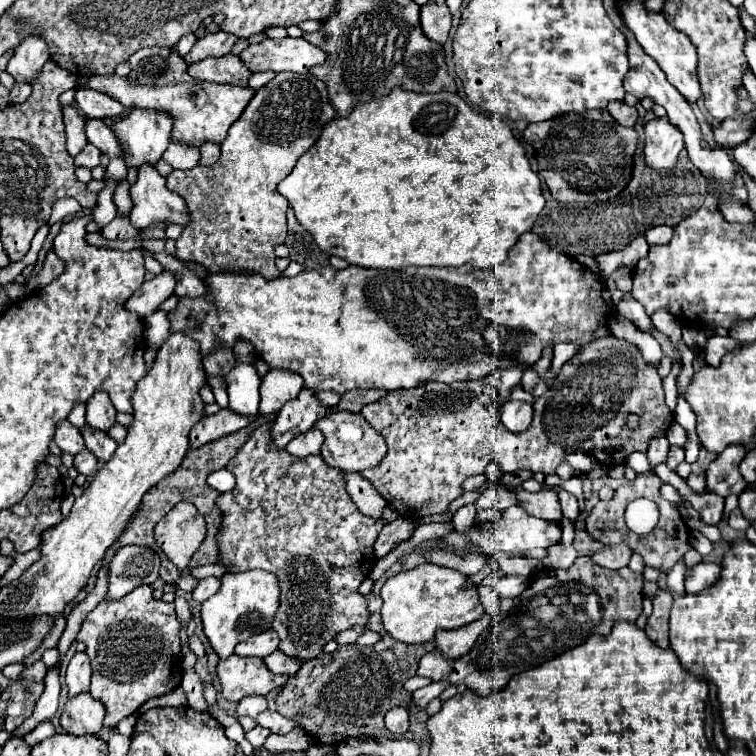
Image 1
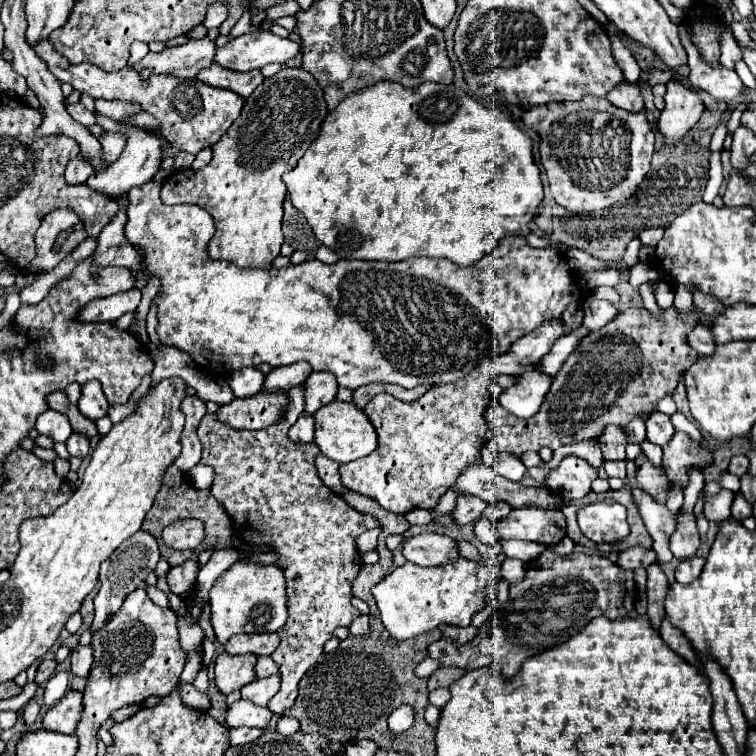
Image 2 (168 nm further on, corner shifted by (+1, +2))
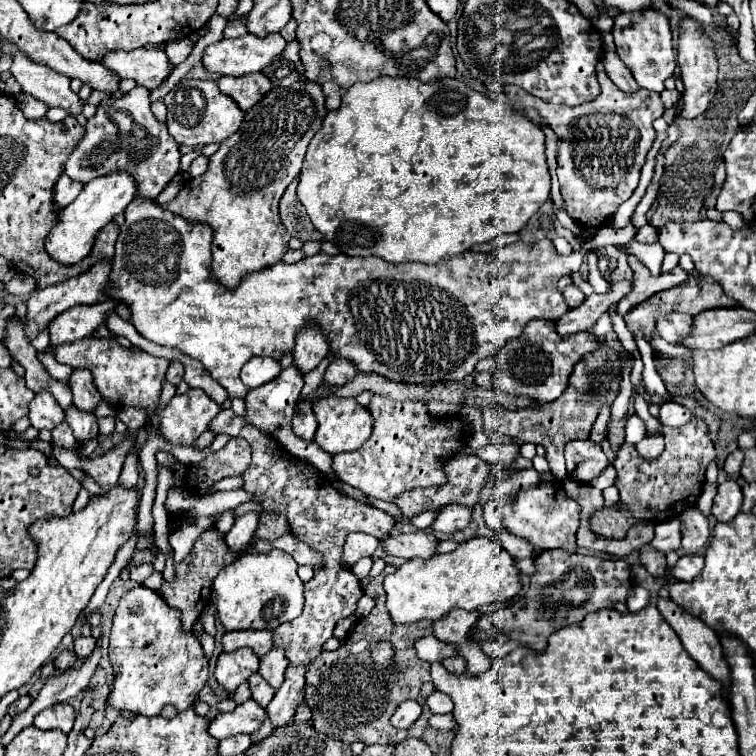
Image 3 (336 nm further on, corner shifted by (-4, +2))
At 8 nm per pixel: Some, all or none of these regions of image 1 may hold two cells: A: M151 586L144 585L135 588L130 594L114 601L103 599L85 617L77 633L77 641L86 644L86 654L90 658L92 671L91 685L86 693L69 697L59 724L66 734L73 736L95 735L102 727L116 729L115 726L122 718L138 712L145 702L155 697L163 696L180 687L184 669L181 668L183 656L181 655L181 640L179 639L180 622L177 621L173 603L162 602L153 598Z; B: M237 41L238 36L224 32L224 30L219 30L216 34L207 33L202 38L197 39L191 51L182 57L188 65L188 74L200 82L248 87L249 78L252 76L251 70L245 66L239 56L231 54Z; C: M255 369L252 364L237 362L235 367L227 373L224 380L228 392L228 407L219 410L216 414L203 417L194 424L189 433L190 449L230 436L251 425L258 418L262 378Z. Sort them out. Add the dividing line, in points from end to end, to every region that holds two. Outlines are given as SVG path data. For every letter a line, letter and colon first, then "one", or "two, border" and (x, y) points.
A: two, border (87, 691), (104, 707), (104, 715), (101, 722), (103, 726)
B: two, border (230, 53), (205, 57), (188, 65)
C: two, border (227, 407), (244, 416), (257, 416)

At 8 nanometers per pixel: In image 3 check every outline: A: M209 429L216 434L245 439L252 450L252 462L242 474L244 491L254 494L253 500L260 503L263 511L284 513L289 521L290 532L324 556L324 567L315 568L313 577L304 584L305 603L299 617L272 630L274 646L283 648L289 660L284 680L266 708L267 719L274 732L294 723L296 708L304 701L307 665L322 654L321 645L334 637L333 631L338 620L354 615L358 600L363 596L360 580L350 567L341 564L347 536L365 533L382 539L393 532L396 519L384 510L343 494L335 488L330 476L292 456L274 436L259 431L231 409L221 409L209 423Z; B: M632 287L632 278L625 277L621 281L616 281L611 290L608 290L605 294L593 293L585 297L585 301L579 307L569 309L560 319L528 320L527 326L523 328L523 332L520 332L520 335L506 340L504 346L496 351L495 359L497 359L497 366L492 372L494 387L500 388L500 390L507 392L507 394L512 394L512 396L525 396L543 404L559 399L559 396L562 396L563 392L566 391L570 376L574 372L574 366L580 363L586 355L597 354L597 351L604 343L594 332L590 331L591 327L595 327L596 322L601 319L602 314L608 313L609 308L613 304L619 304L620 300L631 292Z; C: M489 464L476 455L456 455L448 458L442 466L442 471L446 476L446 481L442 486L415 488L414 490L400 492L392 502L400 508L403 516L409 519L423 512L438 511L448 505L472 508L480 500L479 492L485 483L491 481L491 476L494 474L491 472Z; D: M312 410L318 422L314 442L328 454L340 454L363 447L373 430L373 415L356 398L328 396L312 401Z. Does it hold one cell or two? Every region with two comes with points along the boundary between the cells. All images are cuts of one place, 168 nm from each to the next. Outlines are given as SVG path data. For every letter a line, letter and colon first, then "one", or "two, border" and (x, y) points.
A: one
B: two, border (558, 319), (555, 328), (563, 334), (581, 329), (589, 331)
C: one
D: one

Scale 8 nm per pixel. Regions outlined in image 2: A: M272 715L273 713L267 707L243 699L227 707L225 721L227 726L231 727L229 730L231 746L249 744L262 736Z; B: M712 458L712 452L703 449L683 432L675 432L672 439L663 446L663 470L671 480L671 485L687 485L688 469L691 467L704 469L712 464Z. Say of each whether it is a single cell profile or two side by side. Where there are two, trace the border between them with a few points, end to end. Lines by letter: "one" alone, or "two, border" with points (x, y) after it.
A: two, border (231, 728), (250, 726), (263, 729)
B: one

